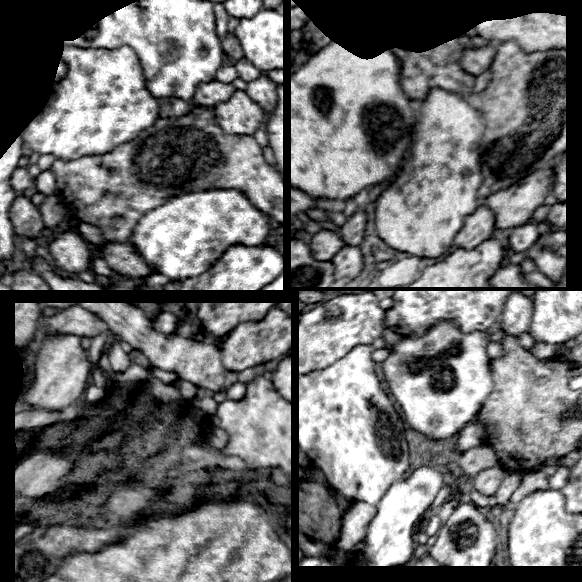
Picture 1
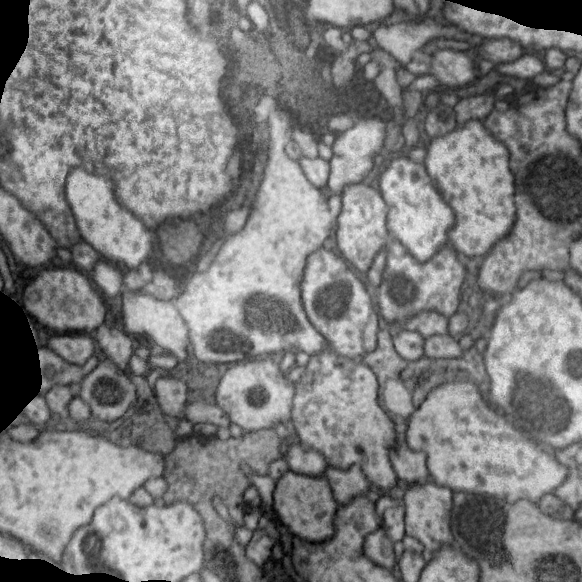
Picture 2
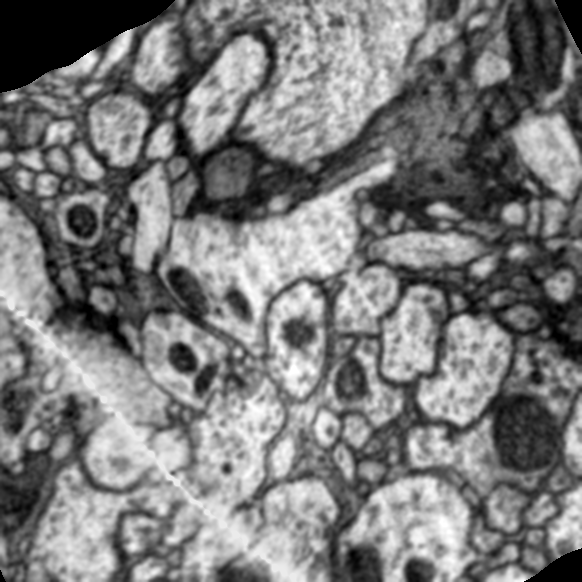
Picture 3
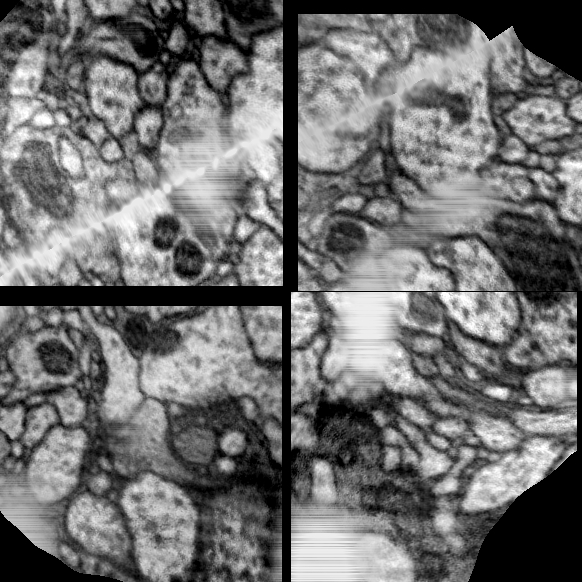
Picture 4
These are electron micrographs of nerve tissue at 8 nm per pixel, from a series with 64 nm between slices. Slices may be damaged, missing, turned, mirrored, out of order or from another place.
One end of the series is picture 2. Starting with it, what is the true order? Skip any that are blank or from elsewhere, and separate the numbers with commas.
2, 3, 1, 4

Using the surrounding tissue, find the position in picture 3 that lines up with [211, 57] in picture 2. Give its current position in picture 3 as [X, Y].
[405, 85]

